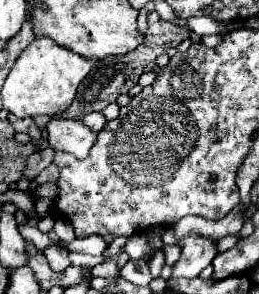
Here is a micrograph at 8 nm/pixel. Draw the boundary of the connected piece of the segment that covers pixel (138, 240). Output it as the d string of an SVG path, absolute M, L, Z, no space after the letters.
M134 234L129 237L124 250L129 255L130 259L143 258L149 249L149 244L144 234Z

